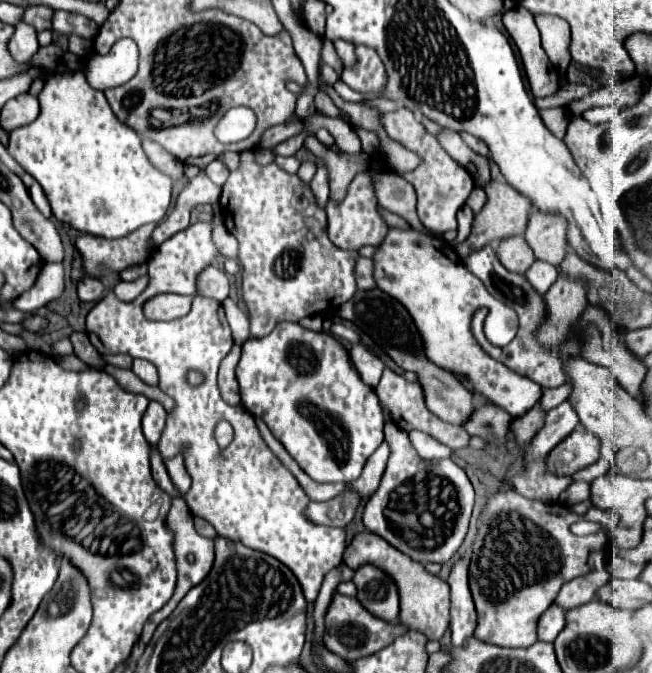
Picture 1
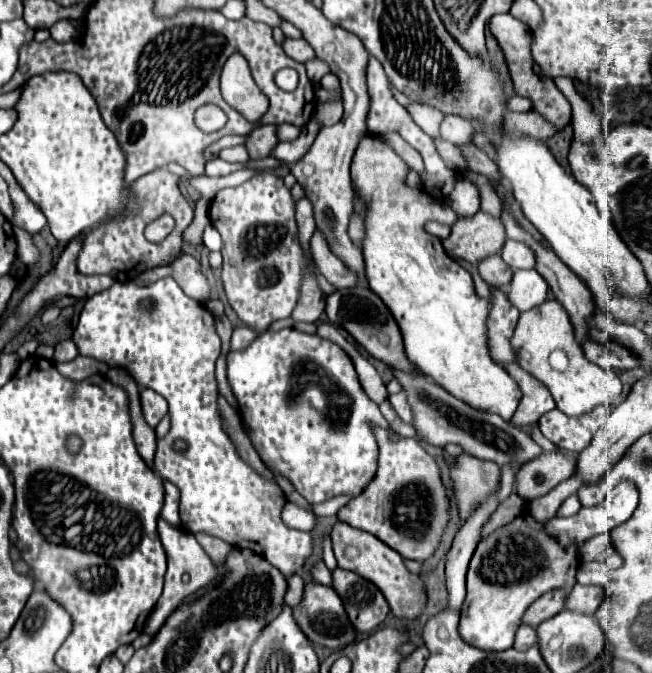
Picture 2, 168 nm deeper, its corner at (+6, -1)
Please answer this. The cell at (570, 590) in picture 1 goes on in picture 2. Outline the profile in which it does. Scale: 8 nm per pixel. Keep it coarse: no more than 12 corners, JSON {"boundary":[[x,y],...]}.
{"boundary":[[565,590],[543,594],[525,610],[521,624],[539,626],[559,614]]}

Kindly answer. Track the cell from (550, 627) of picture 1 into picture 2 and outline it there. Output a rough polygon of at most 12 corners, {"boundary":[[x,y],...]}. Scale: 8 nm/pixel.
{"boundary":[[521,626],[513,648],[527,650],[537,644],[535,628]]}

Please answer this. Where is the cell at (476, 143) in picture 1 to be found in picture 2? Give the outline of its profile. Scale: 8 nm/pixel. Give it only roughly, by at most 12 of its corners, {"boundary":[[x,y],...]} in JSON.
{"boundary":[[445,114],[439,130],[453,144],[467,144],[475,134],[471,120]]}

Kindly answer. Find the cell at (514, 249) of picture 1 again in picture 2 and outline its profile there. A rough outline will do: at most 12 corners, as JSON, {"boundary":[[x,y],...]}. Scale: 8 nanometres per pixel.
{"boundary":[[499,254],[479,262],[477,270],[489,286],[505,288],[513,272]]}

